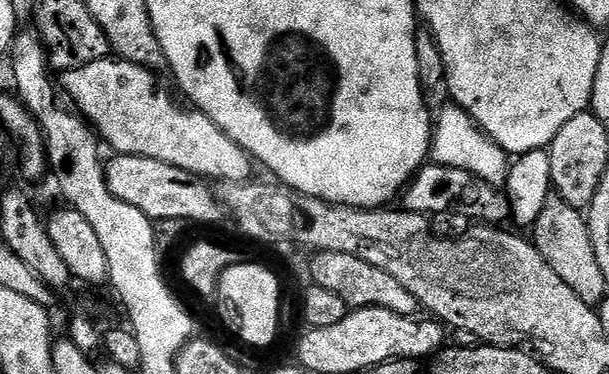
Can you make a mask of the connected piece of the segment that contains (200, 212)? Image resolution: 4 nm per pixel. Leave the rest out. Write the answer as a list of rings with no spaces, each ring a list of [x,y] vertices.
[[[118,154],[112,157],[105,164],[107,191],[112,192],[121,202],[137,206],[137,210],[141,210],[141,214],[148,216],[152,222],[169,218],[187,219],[197,226],[215,224],[225,216],[224,205],[219,203],[212,185],[206,179],[177,166],[169,166],[169,162],[157,162],[157,158]]]

